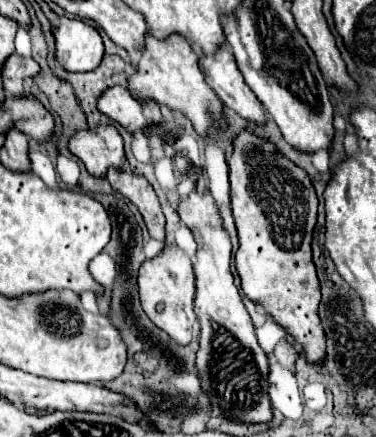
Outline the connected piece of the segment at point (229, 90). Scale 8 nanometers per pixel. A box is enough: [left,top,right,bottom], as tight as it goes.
[199,46,265,126]

